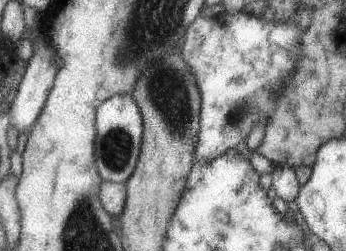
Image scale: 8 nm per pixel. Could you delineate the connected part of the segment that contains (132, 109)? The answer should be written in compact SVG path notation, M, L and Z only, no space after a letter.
M116 94L106 98L96 111L95 162L103 180L126 183L136 169L144 133L143 119L135 100L128 94Z

